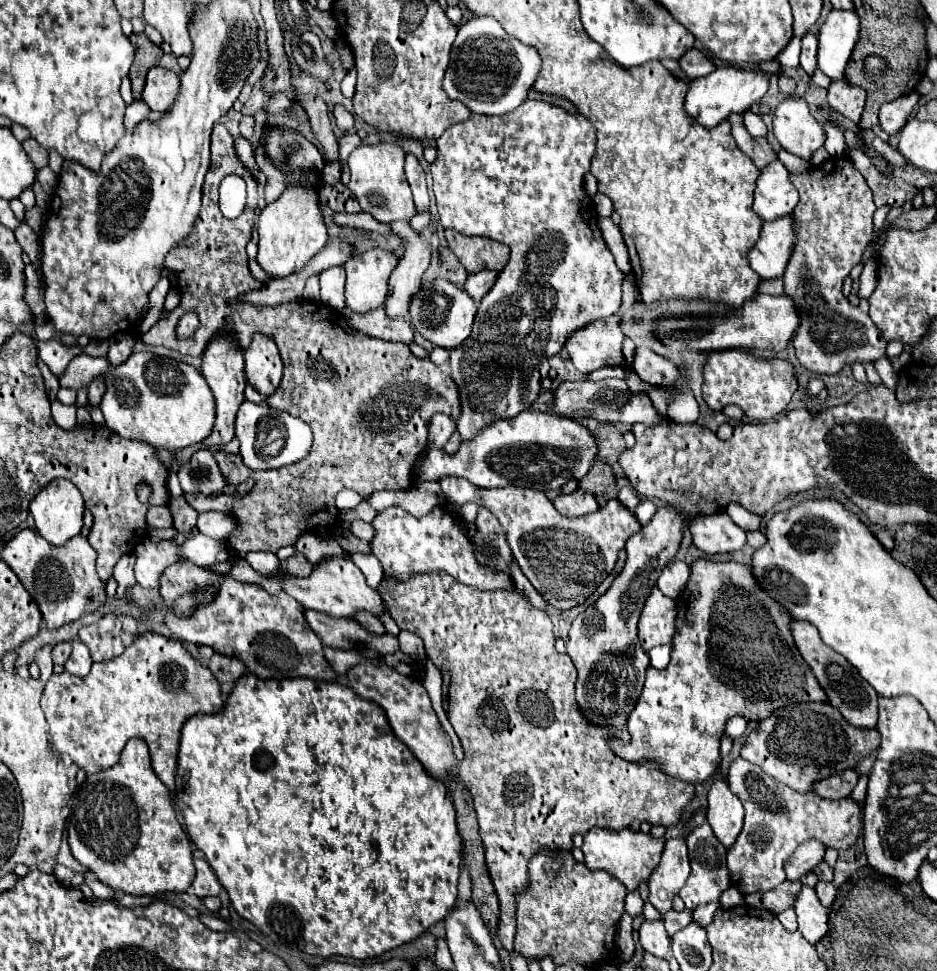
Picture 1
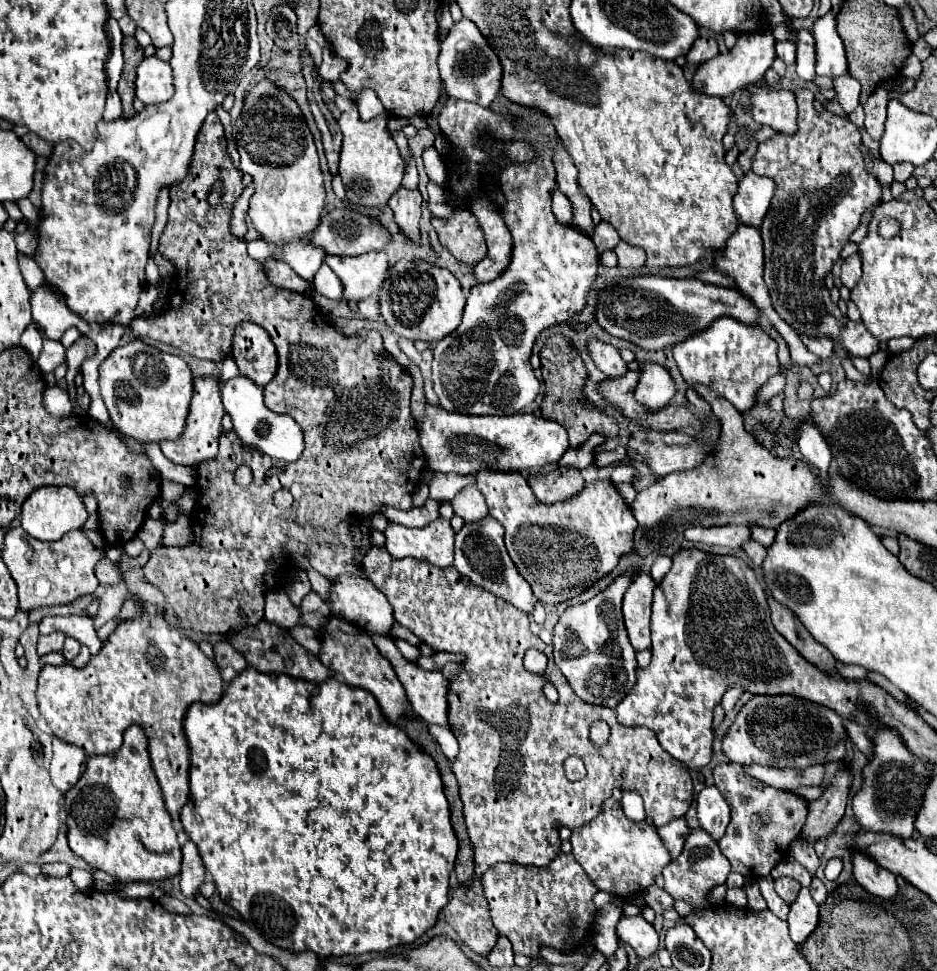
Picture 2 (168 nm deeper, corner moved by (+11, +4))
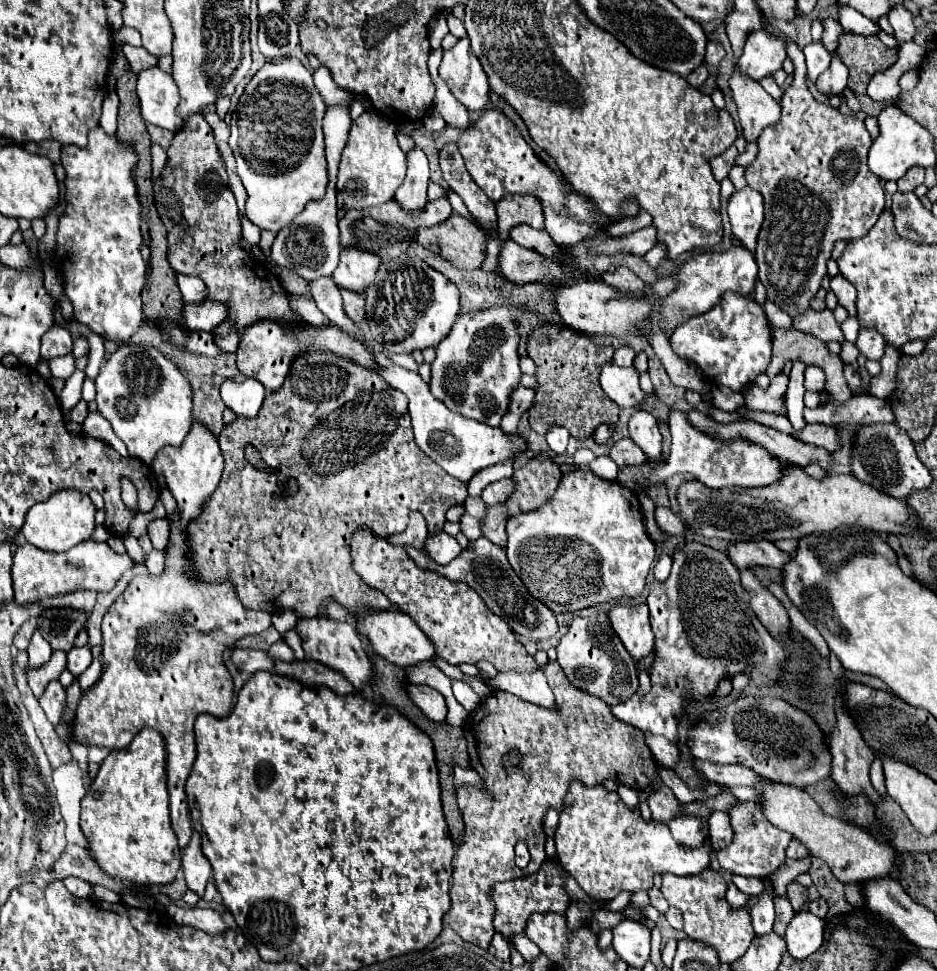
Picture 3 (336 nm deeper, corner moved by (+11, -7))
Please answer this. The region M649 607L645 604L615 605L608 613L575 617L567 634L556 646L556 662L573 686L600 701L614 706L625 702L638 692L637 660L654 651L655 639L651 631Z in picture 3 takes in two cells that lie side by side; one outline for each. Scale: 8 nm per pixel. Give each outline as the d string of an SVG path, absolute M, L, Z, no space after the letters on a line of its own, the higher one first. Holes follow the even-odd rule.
M647 603L619 604L607 613L612 630L635 661L654 651L655 639L649 613Z
M607 613L590 615L587 618L575 617L568 629L556 646L556 662L573 686L600 698L600 701L610 707L629 700L638 692L636 661L612 630Z

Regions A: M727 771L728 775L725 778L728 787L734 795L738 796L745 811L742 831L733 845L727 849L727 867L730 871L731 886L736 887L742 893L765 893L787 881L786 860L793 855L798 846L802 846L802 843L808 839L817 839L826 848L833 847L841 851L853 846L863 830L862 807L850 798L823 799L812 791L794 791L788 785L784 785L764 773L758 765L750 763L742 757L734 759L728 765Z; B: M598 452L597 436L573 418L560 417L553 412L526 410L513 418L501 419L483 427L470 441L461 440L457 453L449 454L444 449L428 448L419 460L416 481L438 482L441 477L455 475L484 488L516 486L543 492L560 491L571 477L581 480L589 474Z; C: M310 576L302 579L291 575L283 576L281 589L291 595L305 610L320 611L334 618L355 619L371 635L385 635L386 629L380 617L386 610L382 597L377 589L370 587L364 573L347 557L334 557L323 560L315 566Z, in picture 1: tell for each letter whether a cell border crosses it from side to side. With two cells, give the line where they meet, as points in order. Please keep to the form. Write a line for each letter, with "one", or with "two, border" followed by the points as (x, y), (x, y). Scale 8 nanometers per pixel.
A: one
B: one
C: two, border (377, 617), (368, 611), (360, 610), (354, 618)

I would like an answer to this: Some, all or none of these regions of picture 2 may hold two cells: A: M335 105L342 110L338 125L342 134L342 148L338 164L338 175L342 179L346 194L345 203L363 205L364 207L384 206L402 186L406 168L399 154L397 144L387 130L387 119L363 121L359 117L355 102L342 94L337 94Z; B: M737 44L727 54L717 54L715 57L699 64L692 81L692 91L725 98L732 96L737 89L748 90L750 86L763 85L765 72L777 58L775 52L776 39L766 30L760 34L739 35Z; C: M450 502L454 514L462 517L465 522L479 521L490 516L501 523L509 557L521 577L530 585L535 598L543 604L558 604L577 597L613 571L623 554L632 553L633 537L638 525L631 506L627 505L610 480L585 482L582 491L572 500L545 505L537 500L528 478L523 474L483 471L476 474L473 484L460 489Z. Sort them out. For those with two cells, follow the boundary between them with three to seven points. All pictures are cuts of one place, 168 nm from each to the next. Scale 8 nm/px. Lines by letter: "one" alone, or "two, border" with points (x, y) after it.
A: one
B: one
C: two, border (473, 484), (485, 501), (488, 515)

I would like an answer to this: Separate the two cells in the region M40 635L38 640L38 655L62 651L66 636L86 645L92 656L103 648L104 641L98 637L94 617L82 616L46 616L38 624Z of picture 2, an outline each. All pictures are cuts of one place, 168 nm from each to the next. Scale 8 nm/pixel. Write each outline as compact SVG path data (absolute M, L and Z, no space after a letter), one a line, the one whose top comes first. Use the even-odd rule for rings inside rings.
M46 616L38 624L40 635L53 632L63 633L86 645L92 656L97 655L103 648L104 641L98 637L98 629L95 629L94 617L82 616Z
M53 632L47 635L39 636L38 640L38 655L44 656L48 653L62 651L66 635L63 633Z

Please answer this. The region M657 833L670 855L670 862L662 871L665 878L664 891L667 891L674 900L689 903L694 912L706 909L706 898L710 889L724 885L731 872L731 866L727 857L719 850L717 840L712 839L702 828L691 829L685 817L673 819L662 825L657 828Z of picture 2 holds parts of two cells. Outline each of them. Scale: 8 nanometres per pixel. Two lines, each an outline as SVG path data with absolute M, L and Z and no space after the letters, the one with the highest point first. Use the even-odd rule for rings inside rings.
M685 817L673 819L673 821L657 828L657 833L670 855L670 861L676 861L681 854L689 830L690 826L688 826Z
M702 828L691 829L684 840L681 854L676 861L670 861L663 868L662 876L665 878L664 891L667 891L674 900L683 900L693 907L694 912L706 909L706 898L710 889L724 885L731 866L727 857L719 850L717 840L712 839Z

